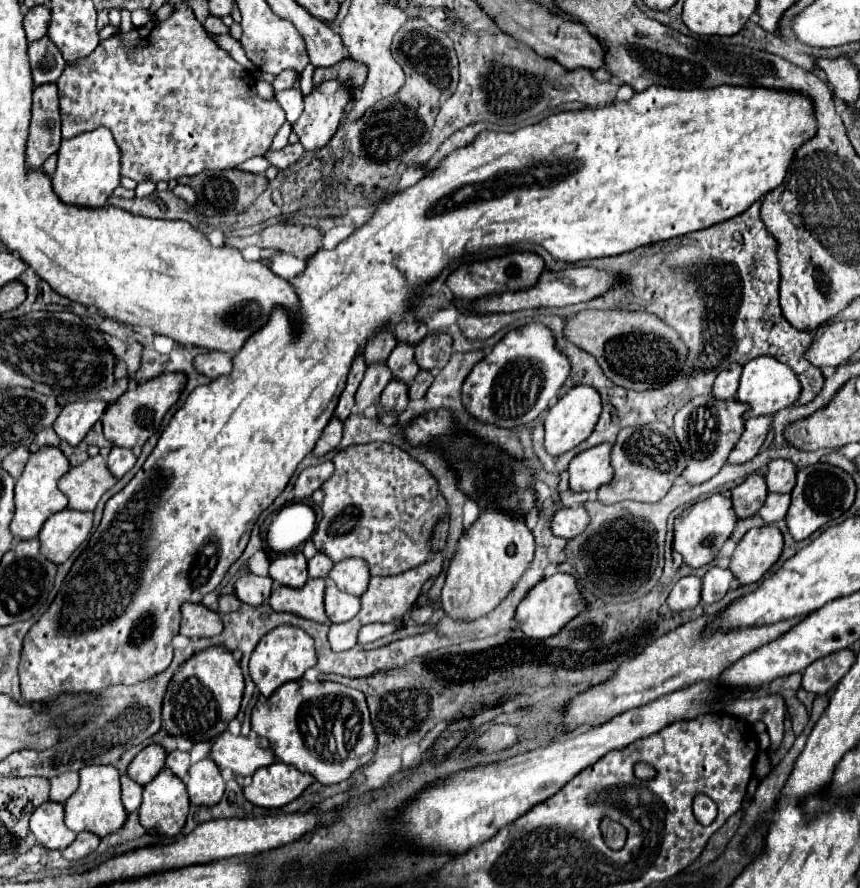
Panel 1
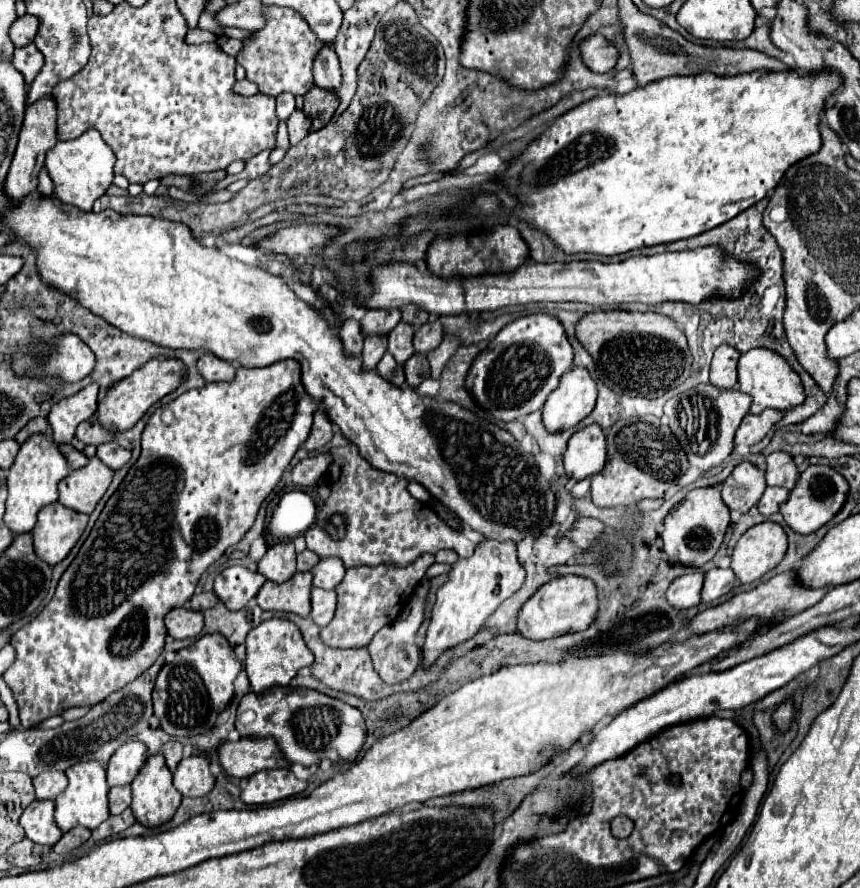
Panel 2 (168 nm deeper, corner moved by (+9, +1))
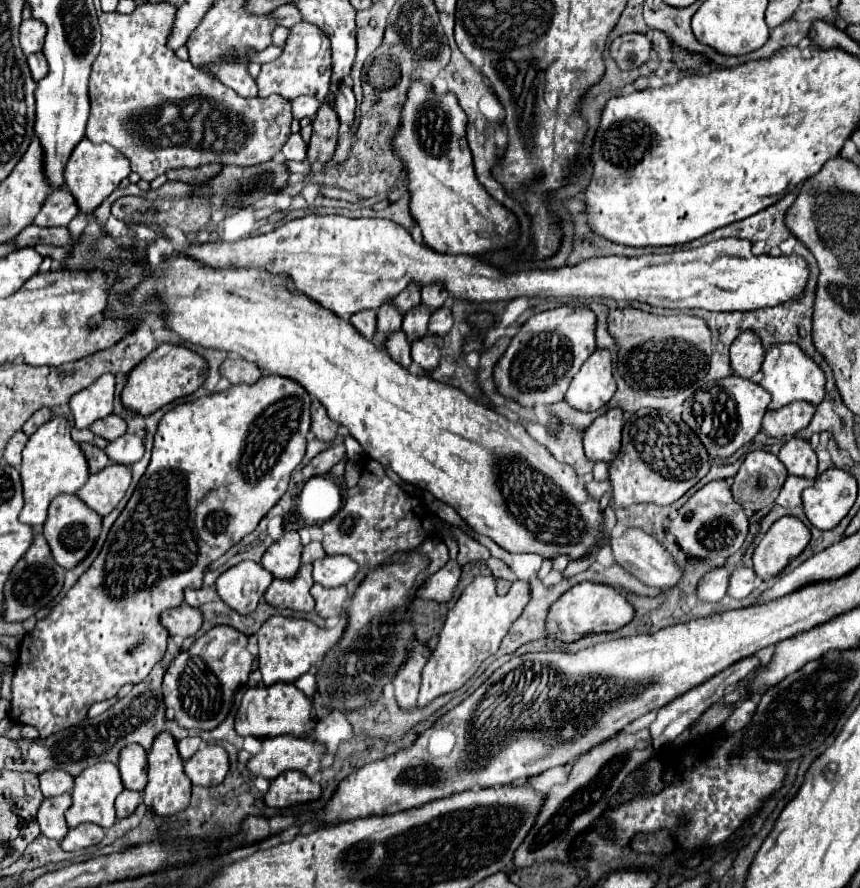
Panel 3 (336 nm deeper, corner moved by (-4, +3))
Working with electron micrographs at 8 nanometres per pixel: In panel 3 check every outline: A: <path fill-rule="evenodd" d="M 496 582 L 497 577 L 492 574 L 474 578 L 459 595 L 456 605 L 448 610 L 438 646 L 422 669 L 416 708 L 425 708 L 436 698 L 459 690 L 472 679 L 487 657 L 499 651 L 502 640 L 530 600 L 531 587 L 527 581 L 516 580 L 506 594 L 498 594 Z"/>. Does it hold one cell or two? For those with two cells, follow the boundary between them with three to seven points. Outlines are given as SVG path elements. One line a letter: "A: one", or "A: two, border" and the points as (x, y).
A: one

